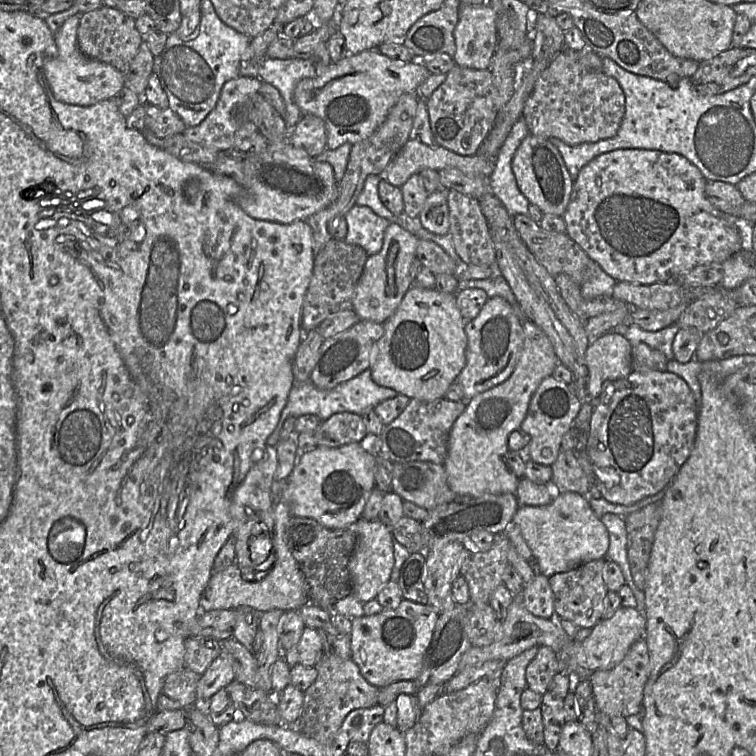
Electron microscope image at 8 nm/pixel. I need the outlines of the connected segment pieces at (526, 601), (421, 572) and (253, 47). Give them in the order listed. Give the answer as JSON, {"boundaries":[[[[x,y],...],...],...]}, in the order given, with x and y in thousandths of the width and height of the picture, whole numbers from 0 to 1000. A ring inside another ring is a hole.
{"boundaries":[[[[710,758],[705,767],[696,772],[690,782],[690,798],[694,804],[710,816],[729,819],[733,812],[733,784],[726,765]]],[[[546,731],[533,745],[526,765],[533,792],[560,800],[566,799],[566,787],[561,775],[563,739],[557,731]]],[[[360,32],[347,45],[333,50],[331,60],[319,74],[316,101],[339,102],[341,101],[340,90],[352,77],[352,67],[356,58],[373,41],[374,34]]]]}

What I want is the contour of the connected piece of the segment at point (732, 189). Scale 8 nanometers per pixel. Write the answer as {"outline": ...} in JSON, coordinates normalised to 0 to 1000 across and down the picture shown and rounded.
{"outline":[[[937,239],[933,258],[946,275],[978,294],[978,284],[987,266],[974,246],[954,239]]]}

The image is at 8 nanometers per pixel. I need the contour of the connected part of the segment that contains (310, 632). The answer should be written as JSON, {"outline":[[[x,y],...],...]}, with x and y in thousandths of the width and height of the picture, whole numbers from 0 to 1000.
{"outline":[[[406,828],[393,852],[380,861],[373,861],[373,868],[384,882],[417,882],[426,866],[427,852],[422,835]]]}

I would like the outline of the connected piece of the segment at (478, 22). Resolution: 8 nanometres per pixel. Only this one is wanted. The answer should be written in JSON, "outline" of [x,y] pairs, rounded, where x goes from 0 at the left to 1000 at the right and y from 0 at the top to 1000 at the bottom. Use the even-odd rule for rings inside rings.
{"outline":[[[611,5],[601,40],[603,86],[646,93],[657,57],[656,16],[647,5]]]}

